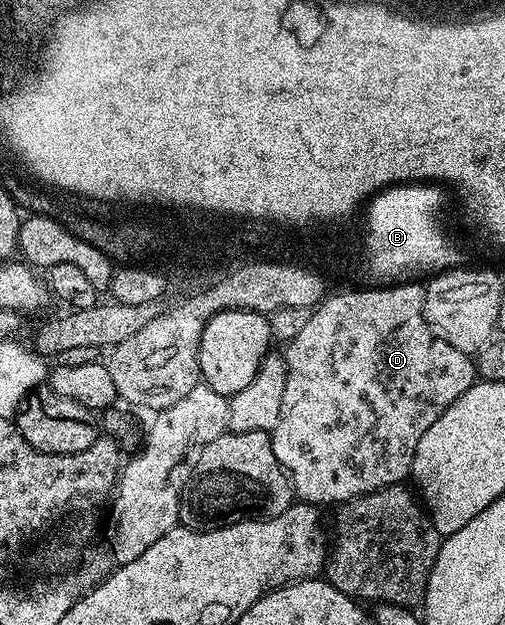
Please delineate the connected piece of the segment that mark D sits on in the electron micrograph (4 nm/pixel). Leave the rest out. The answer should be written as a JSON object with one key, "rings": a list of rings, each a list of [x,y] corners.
{"rings":[[[417,283],[393,285],[389,288],[353,287],[350,293],[326,296],[325,300],[310,312],[303,331],[299,331],[299,335],[295,335],[295,339],[291,339],[284,346],[283,356],[287,377],[279,403],[279,423],[275,423],[271,430],[275,459],[279,459],[282,469],[288,473],[289,484],[292,485],[294,494],[302,502],[318,507],[333,507],[340,502],[382,489],[384,485],[402,484],[406,480],[404,477],[408,478],[411,474],[412,459],[423,433],[475,382],[474,358],[459,351],[459,347],[451,347],[451,343],[444,341],[435,332],[429,320],[425,318],[424,288]]]}

